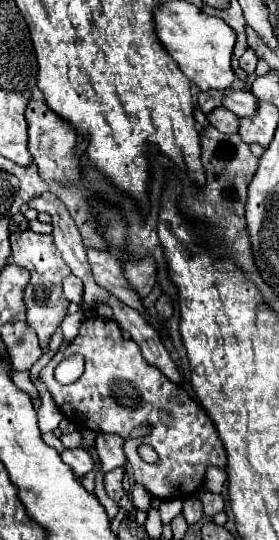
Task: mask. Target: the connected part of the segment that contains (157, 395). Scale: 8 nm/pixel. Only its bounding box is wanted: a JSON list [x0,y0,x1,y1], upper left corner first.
[41,319,227,499]

